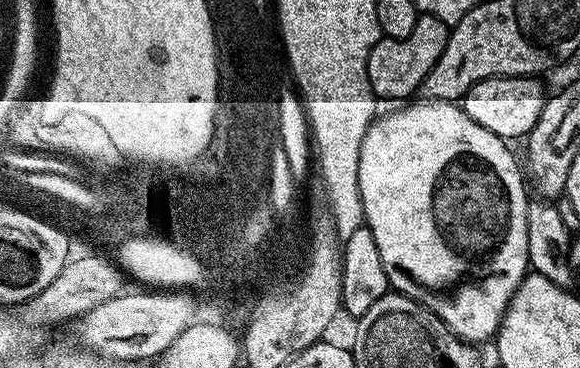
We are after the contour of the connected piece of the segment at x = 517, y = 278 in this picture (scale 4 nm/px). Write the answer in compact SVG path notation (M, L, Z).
M417 99L412 103L405 103L402 109L394 113L378 116L367 131L363 139L363 147L359 151L359 191L363 195L363 211L365 212L365 225L375 235L375 243L379 247L379 259L383 259L383 271L387 271L390 286L396 292L413 297L421 305L426 305L457 337L470 343L482 343L488 339L496 338L497 328L501 325L503 315L524 279L530 272L531 266L528 257L528 205L530 194L525 194L527 181L523 176L522 166L513 158L508 149L506 138L487 131L487 127L479 127L471 115L461 110L460 104L451 101L431 101Z

